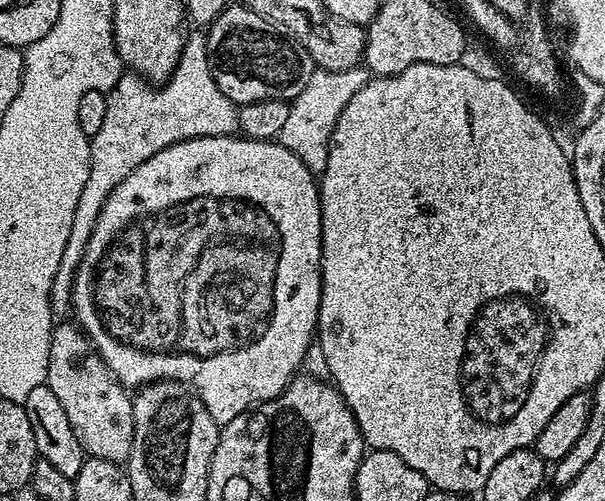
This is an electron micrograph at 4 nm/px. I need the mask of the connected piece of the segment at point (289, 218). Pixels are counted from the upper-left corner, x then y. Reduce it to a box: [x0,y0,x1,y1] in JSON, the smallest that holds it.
[72,134,322,424]

